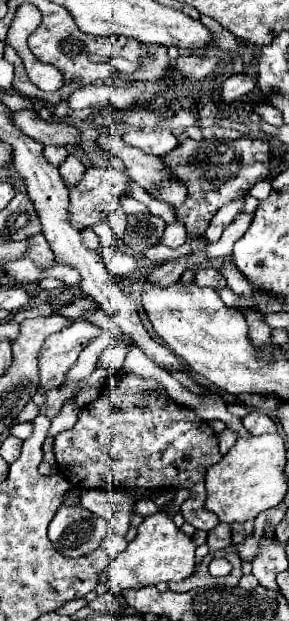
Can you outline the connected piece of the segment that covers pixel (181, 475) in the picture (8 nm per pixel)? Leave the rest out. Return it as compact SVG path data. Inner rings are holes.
M116 374L110 378L126 378L126 390L120 392L118 386L112 392L104 390L80 410L74 428L54 438L58 472L80 490L188 488L192 497L180 508L185 521L196 530L212 530L219 520L204 508L204 474L222 458L216 432L190 408L162 398L166 394L162 388L156 388L156 380L136 374ZM156 392L160 392L158 400Z

